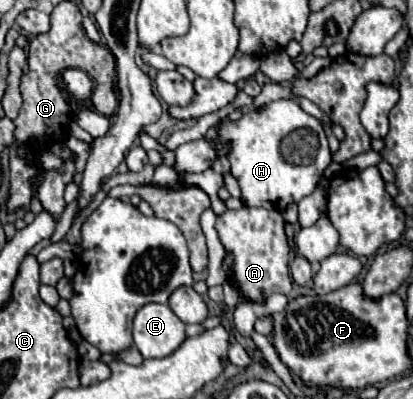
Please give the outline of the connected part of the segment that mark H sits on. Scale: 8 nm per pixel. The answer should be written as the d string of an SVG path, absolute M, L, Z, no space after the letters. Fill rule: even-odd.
M277 100L261 106L261 110L253 110L243 114L239 120L233 122L223 122L217 132L219 140L229 146L227 160L231 162L231 174L239 182L241 188L241 202L245 206L263 206L271 210L283 212L287 204L299 202L301 198L309 196L317 182L323 176L323 170L331 164L331 152L329 144L323 132L323 126L317 118L311 114L303 112L293 100ZM299 128L309 128L317 134L319 138L319 150L317 156L313 158L311 164L299 166L291 164L281 156L281 140Z

